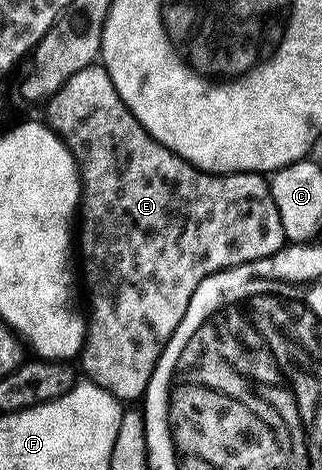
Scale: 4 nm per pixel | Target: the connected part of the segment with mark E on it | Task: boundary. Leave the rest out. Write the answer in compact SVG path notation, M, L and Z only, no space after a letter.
M94 64L75 72L71 80L67 80L48 99L49 129L61 138L61 141L73 154L81 176L81 204L79 207L79 258L85 261L85 270L89 275L85 278L85 286L89 289L89 310L87 309L87 335L85 349L79 356L80 369L85 369L84 377L99 388L106 390L122 403L128 404L132 398L140 399L145 393L147 384L155 372L155 364L163 352L163 348L171 340L175 328L179 328L179 320L187 312L187 304L191 304L191 296L195 288L209 274L217 274L220 270L229 270L233 266L241 266L245 262L254 262L260 258L270 258L273 253L286 245L283 224L279 220L279 208L275 208L275 200L269 191L268 181L257 172L238 172L235 174L211 174L197 169L189 162L184 162L179 155L171 152L163 144L159 144L141 126L141 121L127 108L127 104L119 96L111 76L104 65Z

